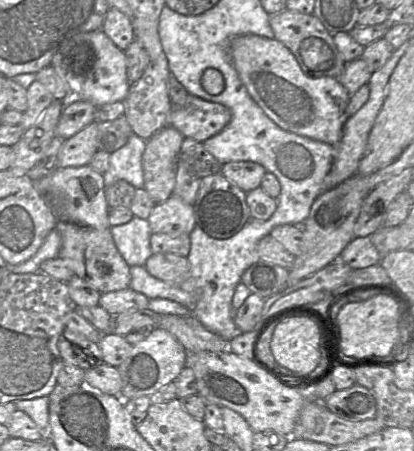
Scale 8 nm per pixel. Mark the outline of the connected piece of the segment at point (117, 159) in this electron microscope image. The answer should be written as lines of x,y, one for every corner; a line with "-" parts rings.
132,133
124,146
110,153
109,167
103,174
105,189
118,180
125,180
136,189
144,188
142,158
146,148
146,141

